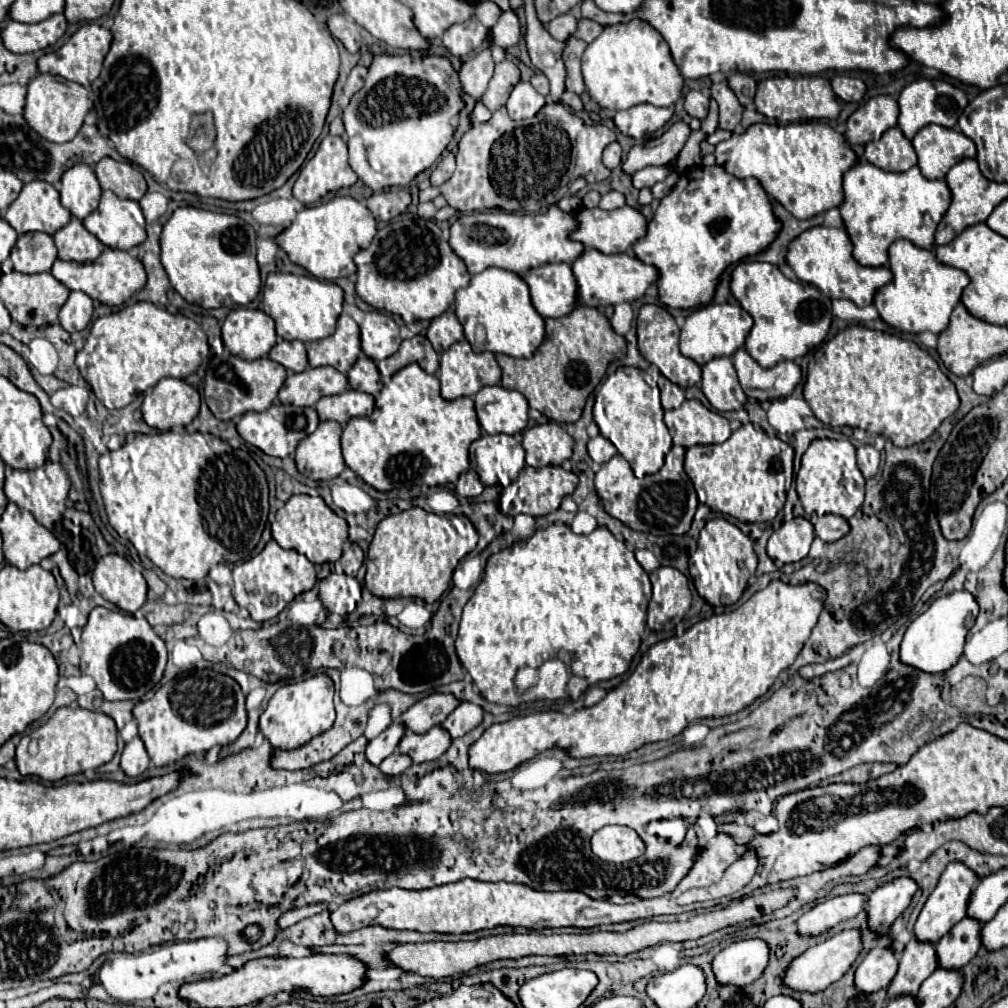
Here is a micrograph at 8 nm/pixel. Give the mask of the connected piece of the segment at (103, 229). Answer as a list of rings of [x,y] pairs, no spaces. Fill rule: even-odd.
[[[103,191],[99,207],[83,219],[87,231],[103,245],[123,251],[143,243],[147,237],[145,222],[139,202],[119,199],[113,191]]]

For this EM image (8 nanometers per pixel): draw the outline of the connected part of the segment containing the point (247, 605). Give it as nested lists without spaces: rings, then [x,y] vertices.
[[[269,541],[257,557],[236,564],[233,569],[235,601],[239,607],[249,611],[251,619],[259,623],[277,617],[289,601],[313,589],[313,585],[316,585],[317,582],[315,565],[305,555],[297,551],[285,551],[275,541]]]

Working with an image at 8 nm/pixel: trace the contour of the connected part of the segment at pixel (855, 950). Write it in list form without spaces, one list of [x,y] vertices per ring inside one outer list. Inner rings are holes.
[[[857,929],[841,931],[841,933],[833,935],[833,937],[829,937],[827,941],[809,947],[799,957],[795,957],[789,963],[789,967],[785,969],[785,975],[781,977],[781,983],[791,987],[793,991],[811,991],[811,993],[825,991],[831,983],[839,981],[849,971],[853,961],[859,957],[859,951],[861,951],[861,935],[859,935],[859,931]]]

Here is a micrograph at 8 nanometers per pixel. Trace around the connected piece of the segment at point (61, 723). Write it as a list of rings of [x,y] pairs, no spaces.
[[[61,707],[53,717],[31,733],[35,739],[20,740],[15,751],[15,761],[21,775],[37,775],[45,781],[59,781],[67,775],[83,773],[87,769],[97,769],[109,763],[117,751],[117,729],[115,721],[97,711]]]

